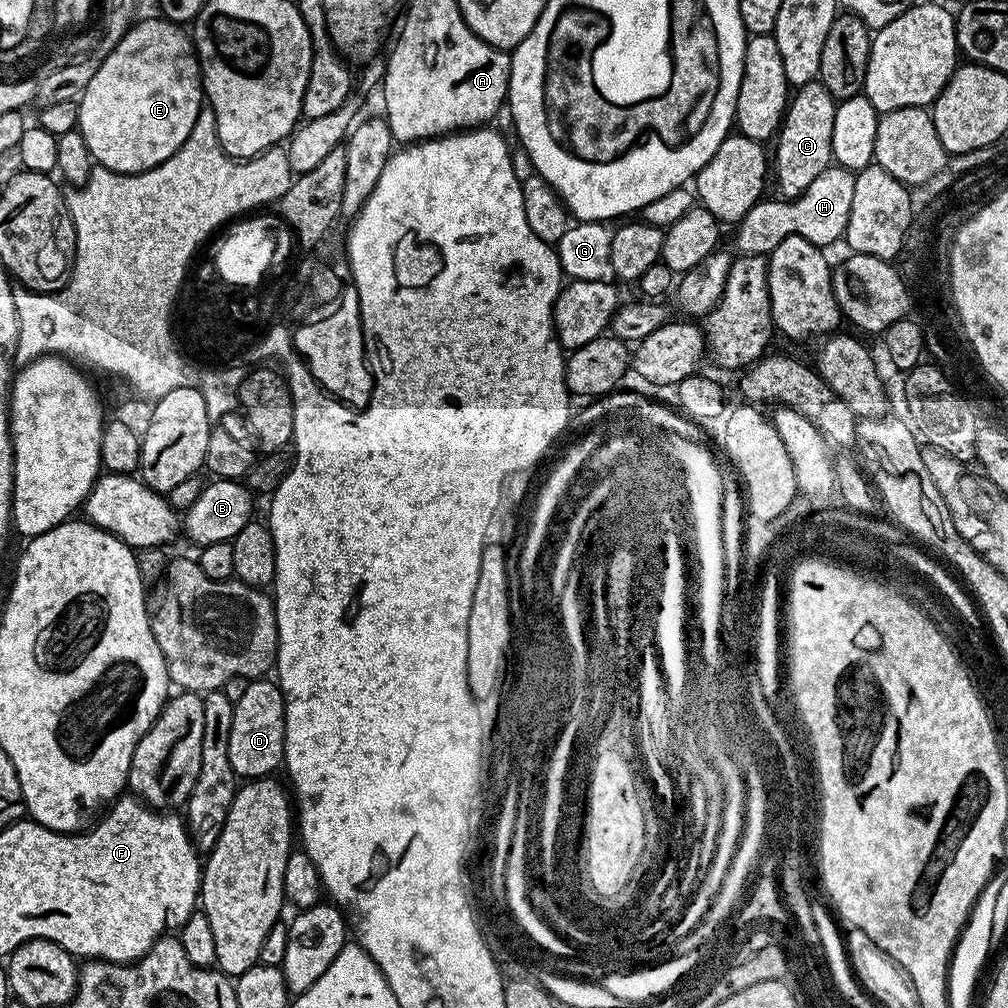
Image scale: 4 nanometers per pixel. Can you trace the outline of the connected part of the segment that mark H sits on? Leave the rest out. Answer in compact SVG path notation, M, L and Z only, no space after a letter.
M831 164L810 182L810 186L793 200L762 198L747 211L736 226L734 242L741 255L767 256L788 236L806 238L819 248L840 240L849 224L850 207L854 202L855 173L837 164Z

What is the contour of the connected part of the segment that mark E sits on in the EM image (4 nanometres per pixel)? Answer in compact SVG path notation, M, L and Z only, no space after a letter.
M167 18L133 23L116 43L116 49L100 60L90 86L78 101L80 122L78 131L88 147L93 161L112 172L148 172L170 158L190 138L194 122L205 103L204 86L200 74L200 60L191 35L179 23Z

